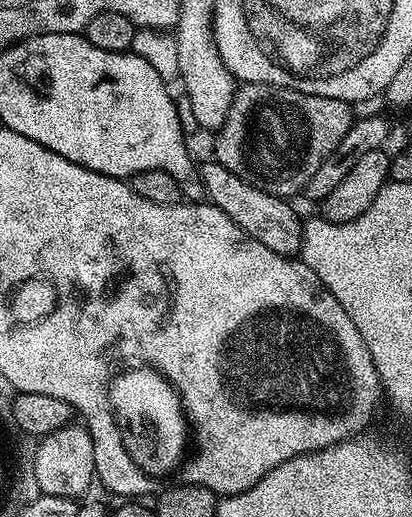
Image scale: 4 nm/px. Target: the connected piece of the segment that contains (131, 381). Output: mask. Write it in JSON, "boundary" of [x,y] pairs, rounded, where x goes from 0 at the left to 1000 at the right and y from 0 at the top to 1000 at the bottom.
{"boundary":[[[320,710],[299,718],[291,718],[289,723],[279,727],[279,731],[272,733],[272,743],[267,749],[267,778],[269,785],[279,793],[282,807],[291,810],[291,814],[308,826],[311,838],[318,841],[330,843],[328,855],[323,847],[323,859],[328,865],[328,859],[333,867],[328,865],[328,880],[330,880],[330,894],[335,897],[335,903],[342,905],[347,913],[352,913],[362,923],[367,923],[371,928],[388,928],[386,925],[396,925],[400,921],[415,919],[434,901],[447,896],[454,872],[449,874],[449,867],[459,863],[459,838],[461,838],[461,818],[454,812],[454,803],[444,791],[444,778],[437,774],[434,760],[427,758],[425,749],[417,745],[415,739],[405,735],[403,729],[398,729],[396,723],[391,723],[386,718],[369,714],[367,710]]]}

